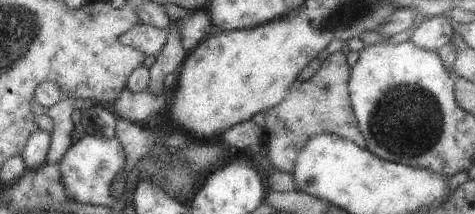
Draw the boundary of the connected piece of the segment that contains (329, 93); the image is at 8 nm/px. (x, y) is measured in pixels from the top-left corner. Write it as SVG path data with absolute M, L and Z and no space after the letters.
M336 51L320 61L316 72L305 81L295 79L287 88L281 102L268 108L261 120L265 144L260 146L271 166L276 166L285 172L293 171L292 164L298 148L302 147L304 140L319 133L333 133L354 142L365 149L363 135L358 129L351 103L348 97L347 81L350 66L345 61L345 51Z

